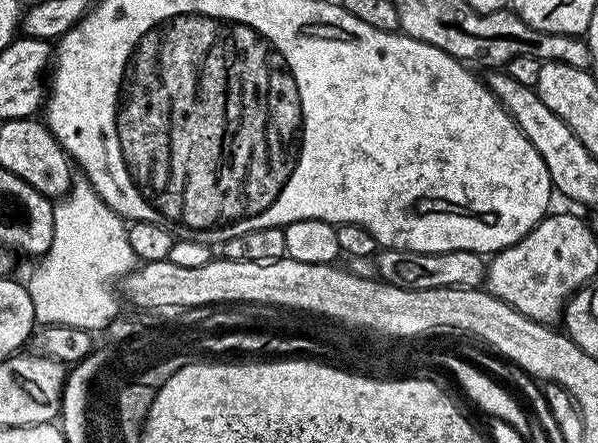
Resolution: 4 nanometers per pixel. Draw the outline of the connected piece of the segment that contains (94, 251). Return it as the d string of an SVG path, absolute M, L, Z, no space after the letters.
M75 180L71 190L54 203L54 208L53 244L47 249L47 253L42 255L40 262L43 263L32 272L31 279L26 279L25 282L33 300L35 321L43 326L61 325L88 332L106 331L110 322L121 314L117 283L137 266L133 248L129 248L128 223L120 218L117 212L113 212L113 208L109 208L105 200L101 200L101 196L86 180Z

